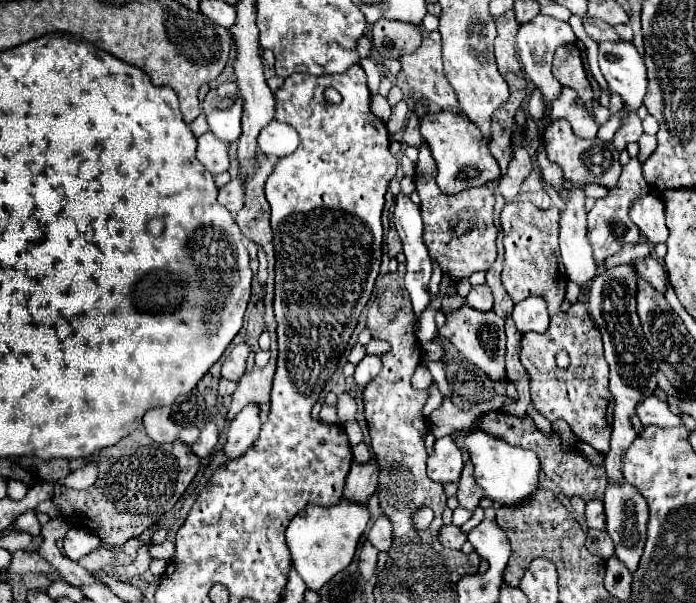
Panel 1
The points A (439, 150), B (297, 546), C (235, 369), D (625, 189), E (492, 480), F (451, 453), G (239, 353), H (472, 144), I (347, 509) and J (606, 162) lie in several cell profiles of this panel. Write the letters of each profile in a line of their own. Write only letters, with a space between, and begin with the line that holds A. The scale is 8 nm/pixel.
A H
B I
C G
D
E
F
J

